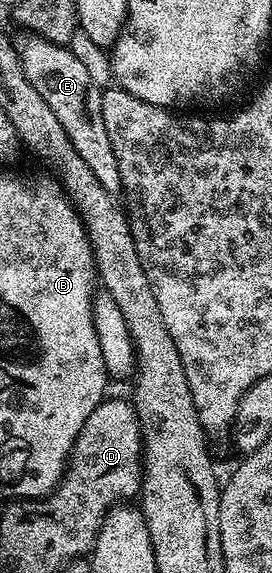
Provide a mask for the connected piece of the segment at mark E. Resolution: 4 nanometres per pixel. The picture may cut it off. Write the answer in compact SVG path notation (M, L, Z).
M28 35L25 38L25 41L18 45L18 54L22 71L26 73L26 79L30 79L30 87L34 87L34 91L38 91L38 95L42 95L42 99L46 99L46 103L50 107L50 111L54 111L58 123L62 123L62 131L66 131L70 143L74 143L74 151L78 151L78 155L82 155L82 159L89 165L90 171L94 171L98 183L102 183L102 187L113 195L119 194L121 188L118 159L114 155L114 147L111 145L110 135L106 131L106 119L102 119L101 86L96 86L96 81L92 78L87 63L78 54L71 53L68 45L56 45L44 37L35 35Z

